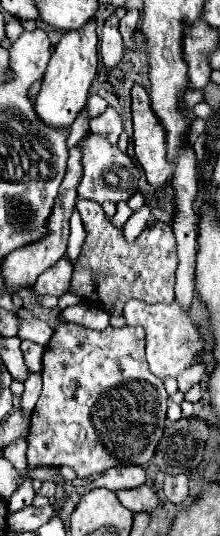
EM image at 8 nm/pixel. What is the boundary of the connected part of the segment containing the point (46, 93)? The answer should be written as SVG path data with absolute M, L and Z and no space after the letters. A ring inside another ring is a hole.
M89 21L85 29L65 33L61 41L55 45L47 71L41 79L41 89L33 101L39 119L47 127L69 129L77 119L77 115L87 105L89 85L95 73L97 73L97 33L95 33L95 21Z

